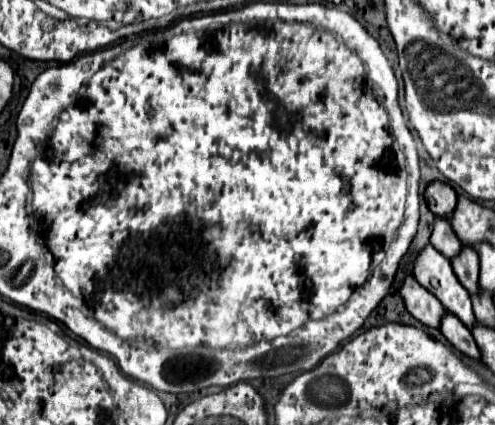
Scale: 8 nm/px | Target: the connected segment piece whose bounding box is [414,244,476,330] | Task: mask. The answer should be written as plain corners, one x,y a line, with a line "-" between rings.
428,244
420,252
414,266
414,278
430,294
434,294
450,314
460,318
460,322
472,330
472,324
476,322
476,318
472,312
470,294
458,282
450,266
450,260
446,260
438,250
434,250
432,244

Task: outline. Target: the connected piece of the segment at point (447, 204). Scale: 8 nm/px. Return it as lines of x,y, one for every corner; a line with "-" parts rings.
432,182
426,188
424,198
426,198
428,210
438,218
448,218
454,212
458,202
458,194
454,192
454,188
444,182

